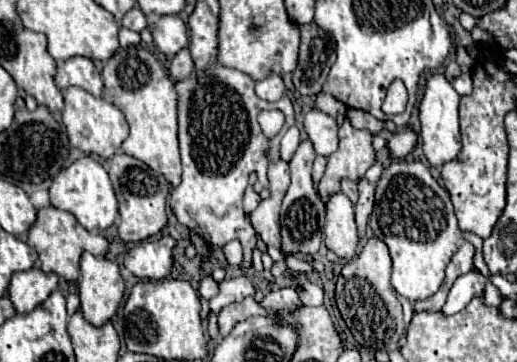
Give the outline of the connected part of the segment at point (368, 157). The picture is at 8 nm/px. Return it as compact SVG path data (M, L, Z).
M346 117L340 125L340 145L328 157L328 167L318 185L318 193L322 199L340 191L340 179L346 177L350 181L358 181L364 177L370 165L374 165L374 149L372 149L372 133L368 129L352 127Z

